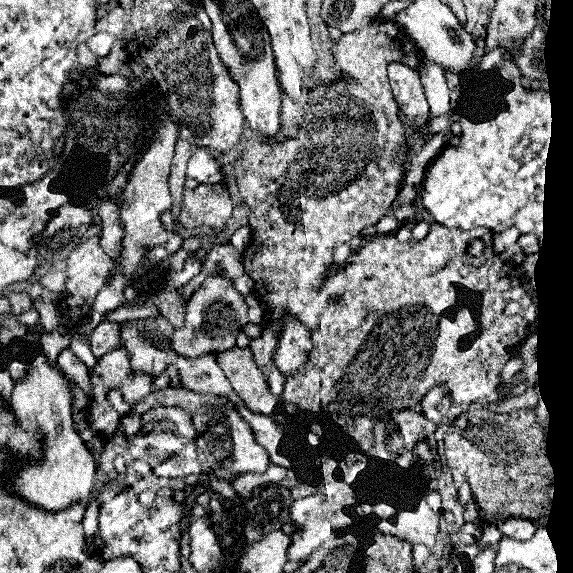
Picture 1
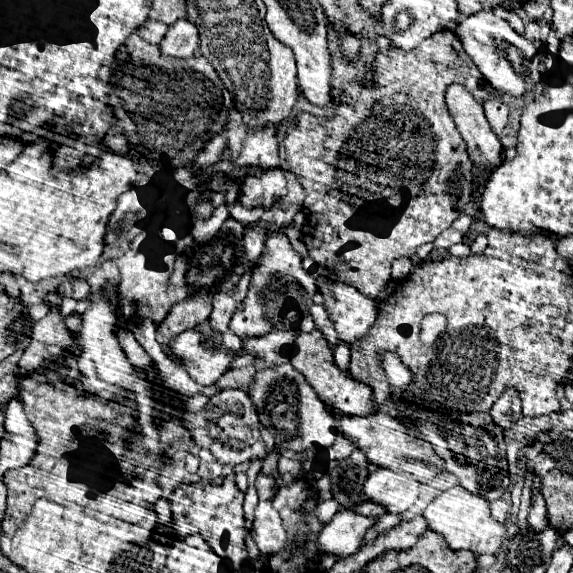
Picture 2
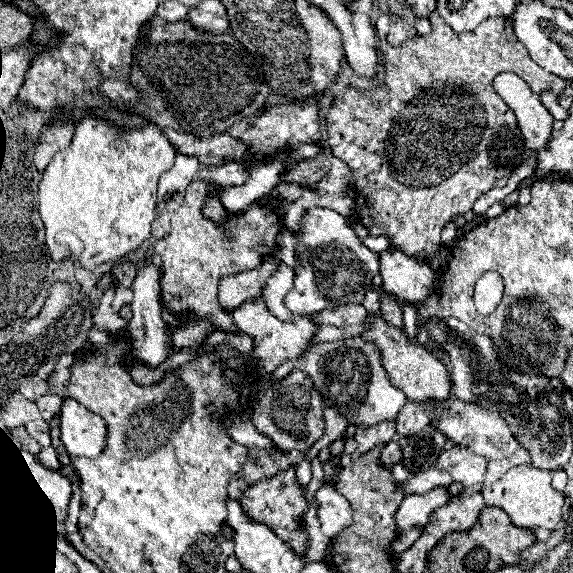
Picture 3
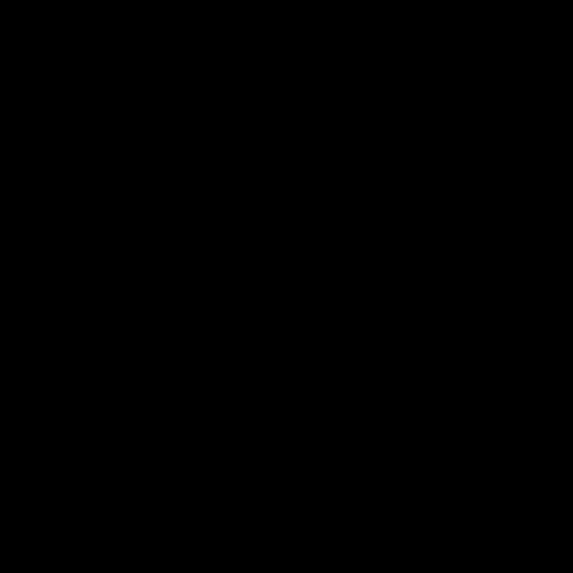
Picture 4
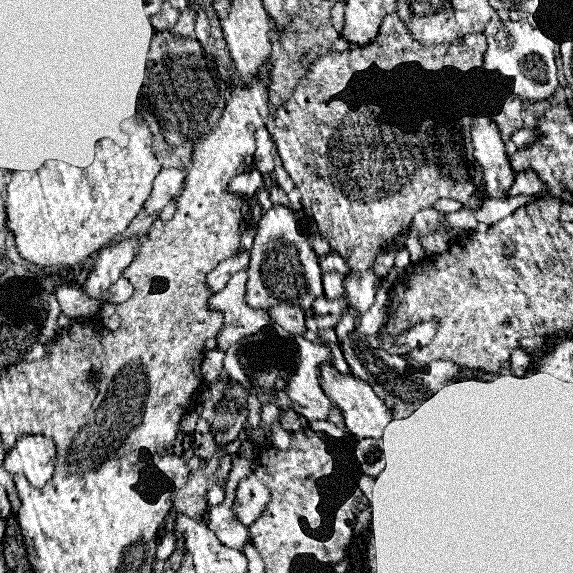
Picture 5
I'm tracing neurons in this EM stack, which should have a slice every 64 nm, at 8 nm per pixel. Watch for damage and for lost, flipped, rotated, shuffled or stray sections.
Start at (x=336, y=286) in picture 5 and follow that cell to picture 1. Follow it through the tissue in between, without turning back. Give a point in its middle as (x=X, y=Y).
(x=292, y=353)

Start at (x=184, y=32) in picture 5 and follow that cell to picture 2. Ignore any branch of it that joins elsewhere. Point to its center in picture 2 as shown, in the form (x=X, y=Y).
(x=182, y=40)

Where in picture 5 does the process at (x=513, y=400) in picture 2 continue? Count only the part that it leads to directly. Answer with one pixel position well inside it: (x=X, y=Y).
(x=521, y=363)

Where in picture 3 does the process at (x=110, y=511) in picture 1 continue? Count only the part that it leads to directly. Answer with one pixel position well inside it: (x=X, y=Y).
(x=279, y=502)

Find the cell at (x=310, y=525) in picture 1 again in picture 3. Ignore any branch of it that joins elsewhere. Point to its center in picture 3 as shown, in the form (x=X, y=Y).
(x=466, y=467)

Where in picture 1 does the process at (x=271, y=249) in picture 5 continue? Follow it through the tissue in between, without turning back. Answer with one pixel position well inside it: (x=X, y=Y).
(x=216, y=313)

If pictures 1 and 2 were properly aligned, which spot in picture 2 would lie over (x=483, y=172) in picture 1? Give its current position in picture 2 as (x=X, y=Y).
(x=542, y=186)

